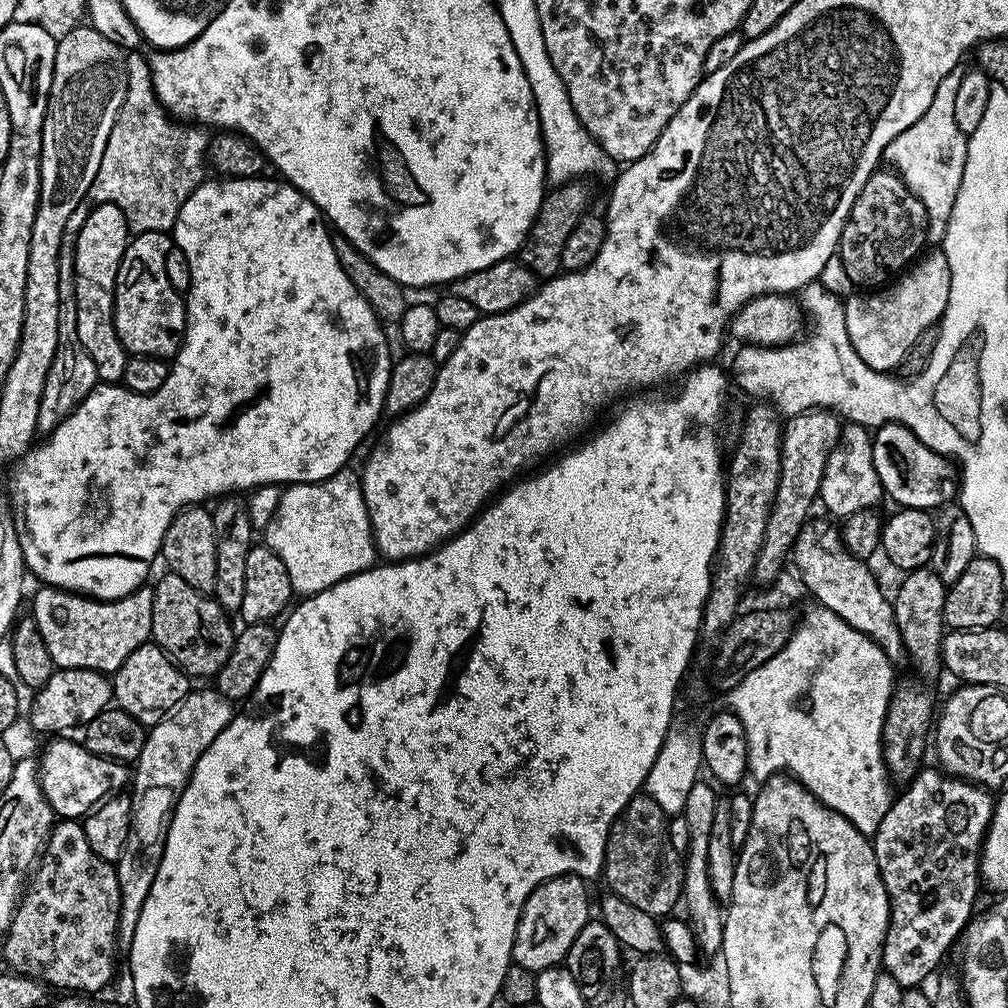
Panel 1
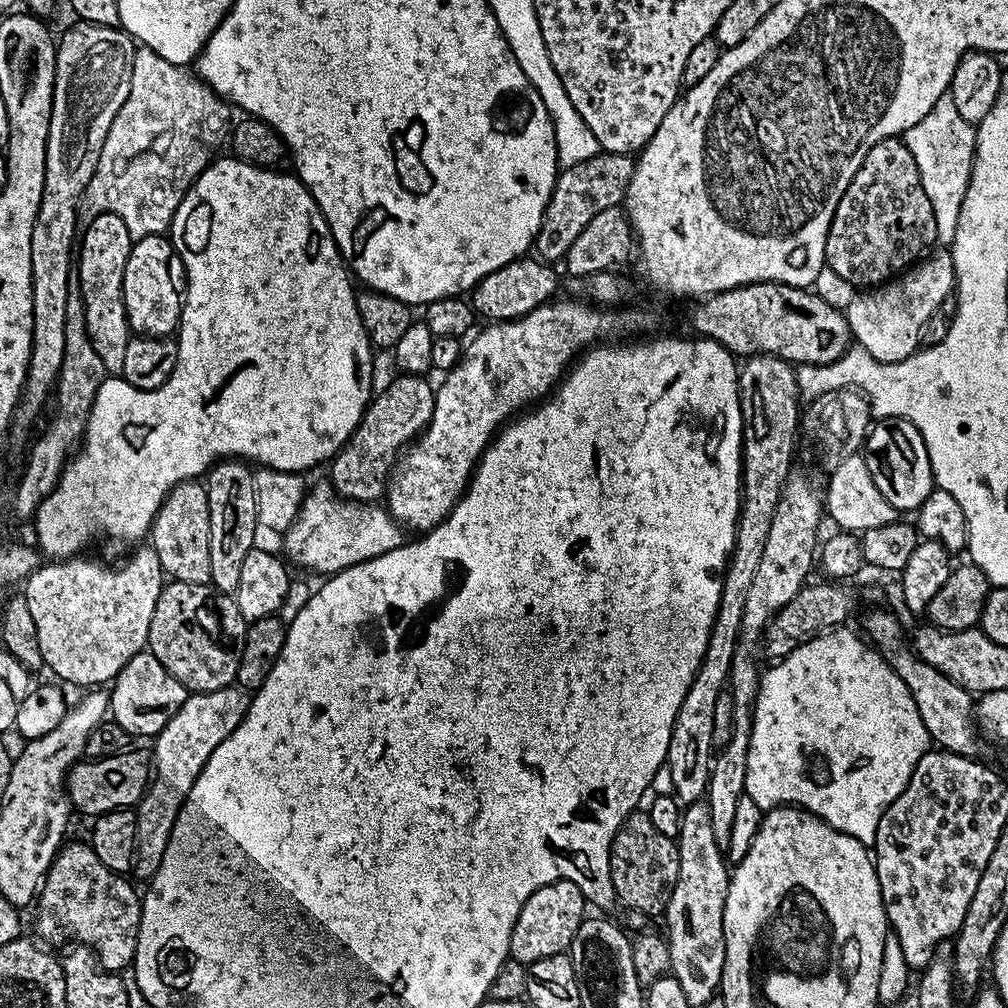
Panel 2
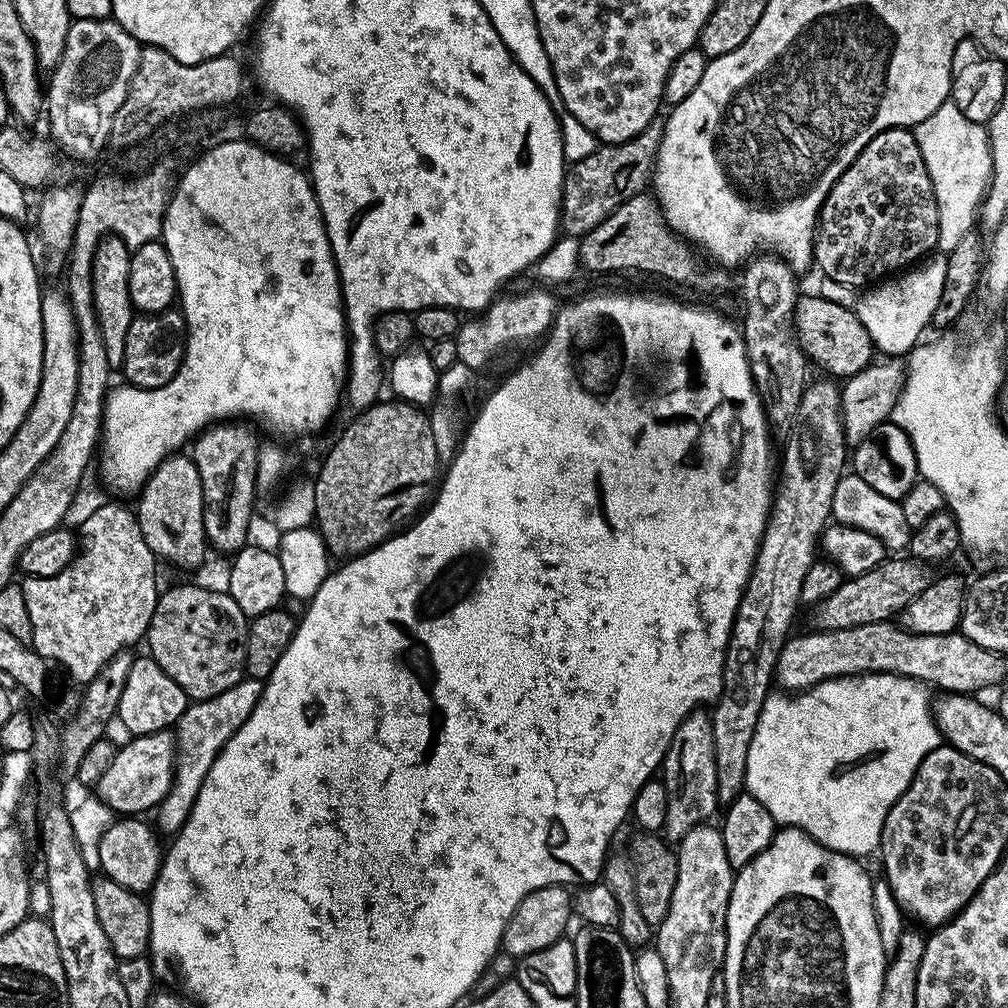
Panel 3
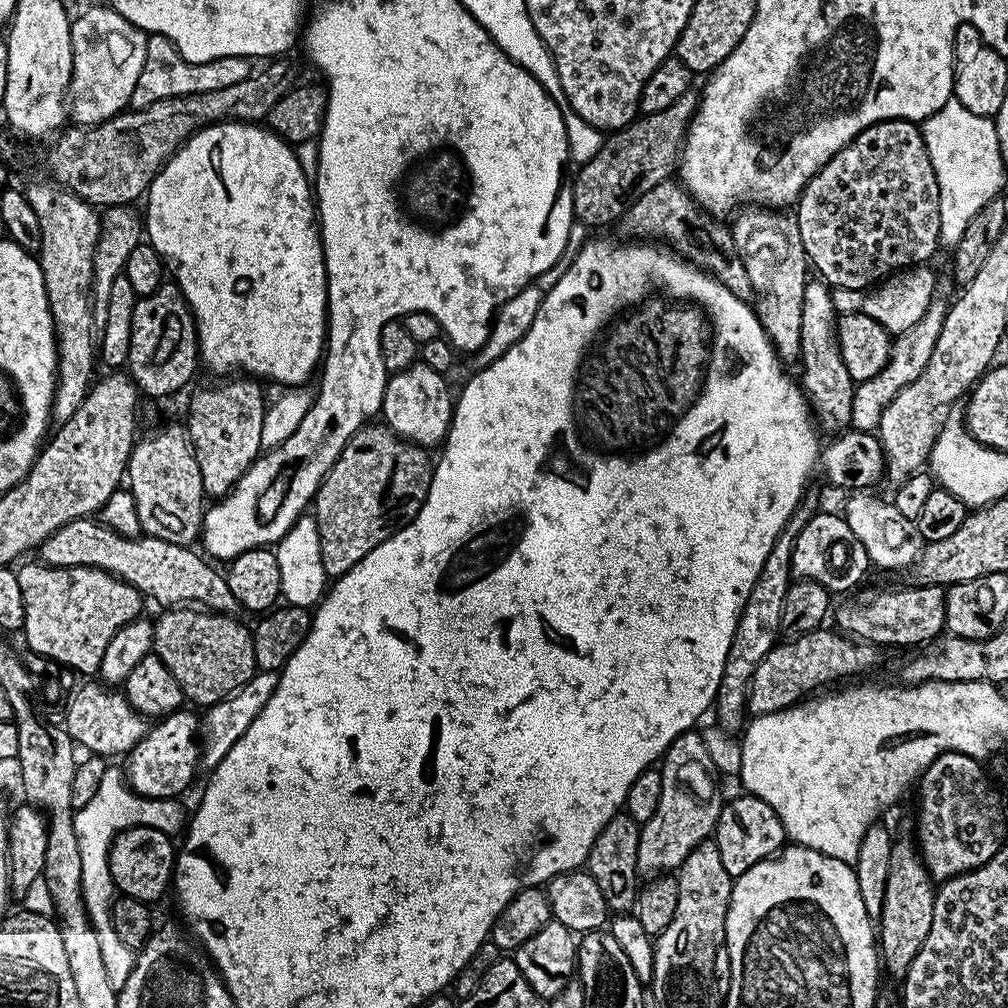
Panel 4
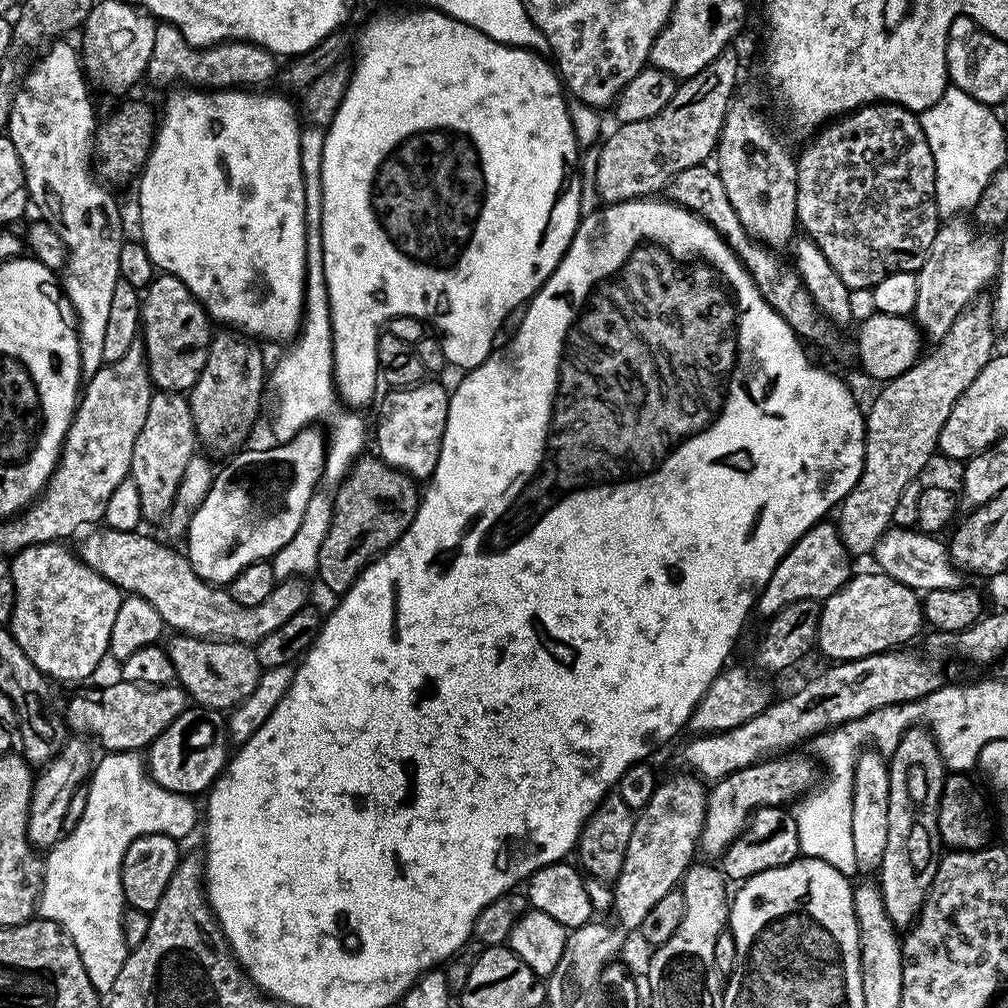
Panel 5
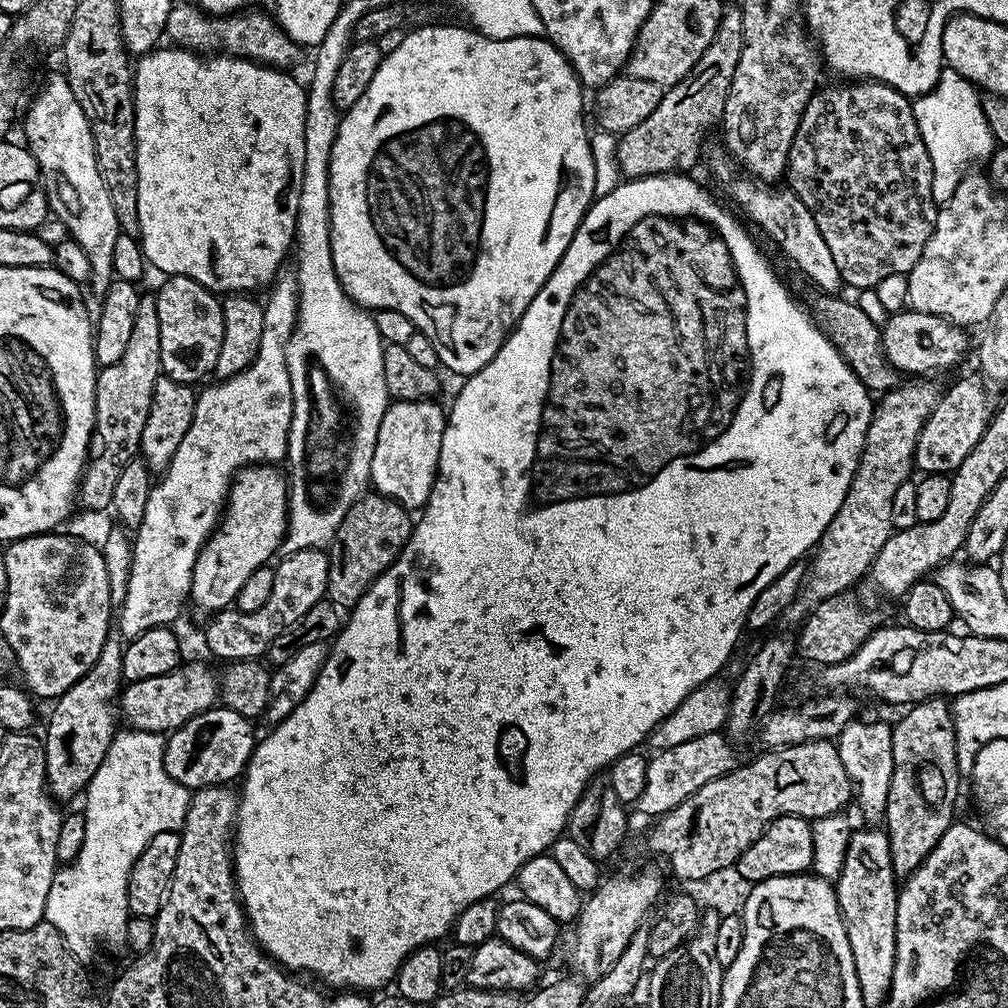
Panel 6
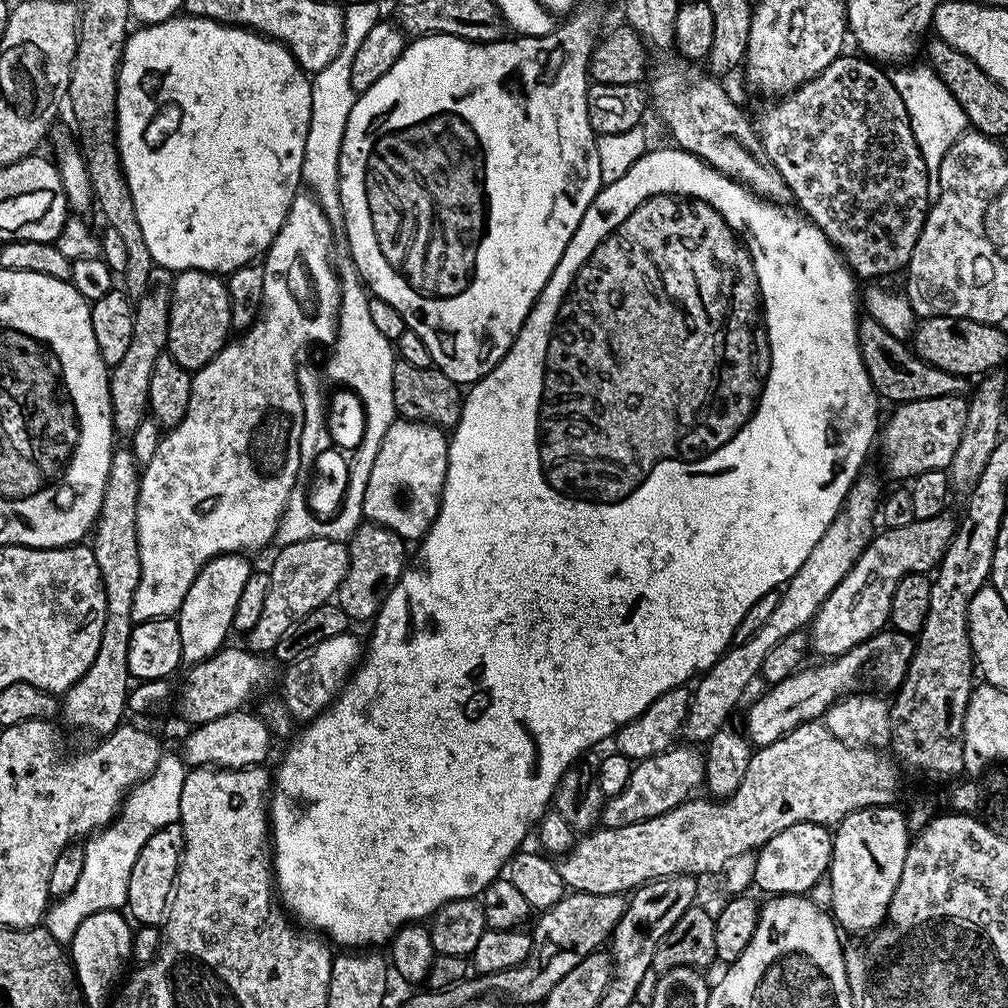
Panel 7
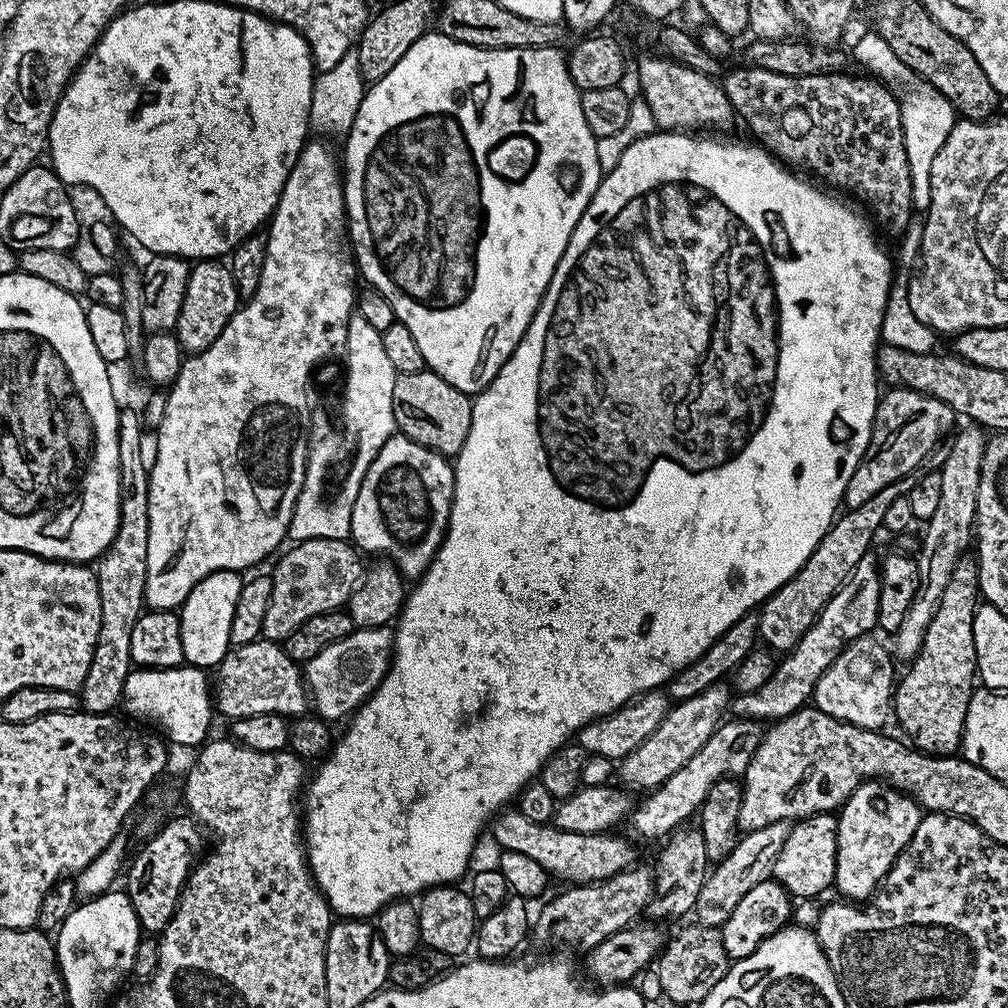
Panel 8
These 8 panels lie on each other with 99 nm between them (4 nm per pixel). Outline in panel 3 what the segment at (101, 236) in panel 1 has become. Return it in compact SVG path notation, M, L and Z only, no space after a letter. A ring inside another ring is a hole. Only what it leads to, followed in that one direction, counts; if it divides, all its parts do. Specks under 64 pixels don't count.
M106 236L96 248L92 259L92 293L94 294L94 308L98 310L98 330L102 330L102 342L106 346L106 359L113 370L123 369L126 354L126 334L130 331L130 322L134 315L132 299L130 298L130 250L119 236Z

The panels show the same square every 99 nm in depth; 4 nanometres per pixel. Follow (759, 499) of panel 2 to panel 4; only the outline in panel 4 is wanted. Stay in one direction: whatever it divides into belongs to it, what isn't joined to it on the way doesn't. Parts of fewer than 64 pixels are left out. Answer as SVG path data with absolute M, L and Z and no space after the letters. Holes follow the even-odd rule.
M748 206L739 213L741 216L736 221L731 221L730 227L742 266L746 266L746 274L752 283L756 316L768 341L781 361L796 362L800 359L802 294L810 276L810 265L802 246L802 234L798 234L796 217L786 213L767 206ZM696 730L683 732L662 757L659 769L661 797L653 817L640 829L637 873L668 874L679 869L690 850L715 833L722 799L716 789L716 764L712 761L712 752L698 733Z

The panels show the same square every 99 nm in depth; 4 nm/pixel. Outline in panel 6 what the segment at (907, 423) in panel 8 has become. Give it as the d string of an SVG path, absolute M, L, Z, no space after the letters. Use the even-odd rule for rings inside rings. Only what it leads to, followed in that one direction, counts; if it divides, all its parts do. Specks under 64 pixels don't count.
M968 376L957 384L952 384L941 395L940 401L934 406L930 418L922 426L919 440L916 443L915 467L924 474L943 472L950 474L960 468L970 450L981 440L982 434L988 428L988 422L994 415L994 404L988 401L984 393L983 379Z

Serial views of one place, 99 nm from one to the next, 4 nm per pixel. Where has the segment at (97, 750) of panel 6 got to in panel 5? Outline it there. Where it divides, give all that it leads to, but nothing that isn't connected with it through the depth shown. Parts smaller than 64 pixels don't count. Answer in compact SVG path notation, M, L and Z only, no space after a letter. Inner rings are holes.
M80 734L65 739L59 754L35 773L28 811L28 843L33 849L52 849L64 836L64 819L66 810L70 807L70 798L74 798L76 789L81 787L93 772L94 756L92 758L92 748L87 742L89 743Z

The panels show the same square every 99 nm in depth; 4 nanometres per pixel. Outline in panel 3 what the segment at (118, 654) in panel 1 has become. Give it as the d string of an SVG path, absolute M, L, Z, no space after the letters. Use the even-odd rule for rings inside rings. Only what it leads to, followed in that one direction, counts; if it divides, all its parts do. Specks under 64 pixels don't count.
M104 504L96 508L80 524L76 557L58 574L50 578L28 576L22 587L26 594L26 610L30 610L32 627L31 645L39 656L53 665L61 664L74 679L77 685L87 686L119 652L131 649L148 635L150 618L158 595L156 588L156 564L158 558L146 546L142 538L142 526L135 511L124 504Z

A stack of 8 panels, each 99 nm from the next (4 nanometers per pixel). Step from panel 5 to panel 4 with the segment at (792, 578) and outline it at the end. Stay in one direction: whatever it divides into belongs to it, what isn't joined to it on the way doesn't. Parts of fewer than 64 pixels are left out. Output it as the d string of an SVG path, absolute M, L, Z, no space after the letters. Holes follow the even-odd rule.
M817 511L802 526L792 547L792 570L801 580L813 580L828 589L829 593L851 593L856 583L867 574L870 561L866 546L858 542L854 530L844 521L843 515Z

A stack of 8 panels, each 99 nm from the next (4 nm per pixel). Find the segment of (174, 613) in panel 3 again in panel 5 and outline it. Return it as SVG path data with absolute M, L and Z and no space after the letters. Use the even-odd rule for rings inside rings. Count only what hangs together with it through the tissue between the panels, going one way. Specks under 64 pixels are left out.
M176 634L173 637L172 641L167 641L166 647L170 654L170 660L174 662L176 680L199 707L231 710L241 700L254 694L262 669L255 651L249 645L236 644L232 640L204 640L201 636L185 636L183 634Z

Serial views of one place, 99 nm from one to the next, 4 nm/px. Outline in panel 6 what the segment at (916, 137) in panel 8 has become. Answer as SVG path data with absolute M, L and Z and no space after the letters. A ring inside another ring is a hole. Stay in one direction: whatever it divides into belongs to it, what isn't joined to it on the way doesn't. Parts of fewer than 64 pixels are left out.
M945 67L931 92L912 100L912 109L914 110L914 122L918 122L922 142L930 154L930 162L933 166L940 166L940 164L972 164L975 160L984 162L992 155L994 141L990 126L986 122L981 93L976 85L970 83L966 78L962 78L962 74L958 74L953 68Z

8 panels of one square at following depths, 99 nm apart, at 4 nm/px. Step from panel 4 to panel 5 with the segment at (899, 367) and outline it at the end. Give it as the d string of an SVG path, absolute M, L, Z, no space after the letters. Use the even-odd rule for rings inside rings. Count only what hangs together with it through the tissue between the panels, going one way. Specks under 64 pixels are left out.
M945 219L941 223L926 254L926 262L922 262L916 273L918 302L914 319L916 327L932 342L941 340L968 305L983 293L980 291L995 281L999 270L1000 240L995 235L979 236L976 233L979 231L967 219L964 220Z

